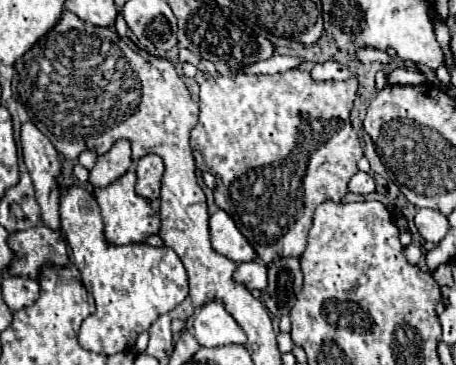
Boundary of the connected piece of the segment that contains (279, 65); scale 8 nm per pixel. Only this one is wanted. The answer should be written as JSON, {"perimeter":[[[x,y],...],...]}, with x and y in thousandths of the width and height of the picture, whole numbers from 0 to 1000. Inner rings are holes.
{"perimeter":[[[599,151],[594,162],[581,162],[581,167],[564,167],[555,178],[542,178],[533,189],[524,189],[529,200],[537,205],[568,205],[568,200],[616,200],[616,195],[629,195],[629,189],[643,189],[643,184],[656,184],[664,173],[664,162],[656,156],[621,156],[621,151]]]}

